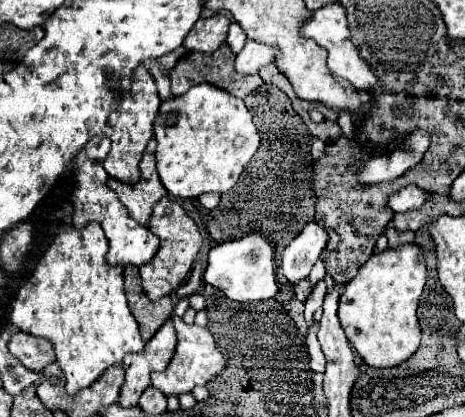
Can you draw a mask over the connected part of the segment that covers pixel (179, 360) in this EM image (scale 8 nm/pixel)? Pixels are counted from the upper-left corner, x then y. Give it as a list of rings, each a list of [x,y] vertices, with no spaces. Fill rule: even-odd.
[[[172,314],[172,320],[174,320],[176,334],[178,334],[176,354],[174,354],[174,358],[168,364],[166,370],[152,374],[152,386],[162,390],[166,396],[170,396],[170,394],[184,394],[184,392],[190,392],[198,384],[208,384],[216,374],[220,374],[226,368],[226,362],[228,362],[228,358],[218,350],[216,340],[214,340],[214,336],[210,334],[208,328],[200,328],[196,324],[188,326],[176,314]]]

